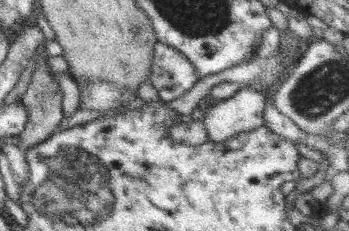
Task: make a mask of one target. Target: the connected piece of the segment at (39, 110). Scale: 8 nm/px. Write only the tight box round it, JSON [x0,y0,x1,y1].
[19,41,64,150]

